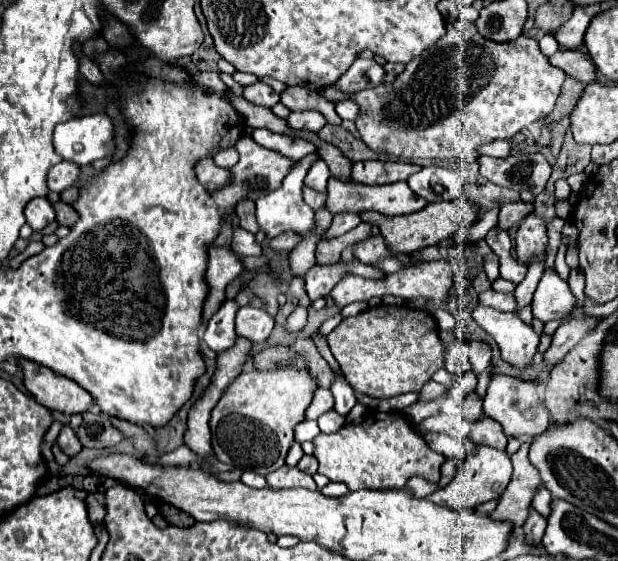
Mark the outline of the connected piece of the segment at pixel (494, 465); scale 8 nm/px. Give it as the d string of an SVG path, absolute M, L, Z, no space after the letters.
M466 440L464 446L466 446L466 458L460 462L454 480L446 488L436 490L428 496L428 500L436 502L438 506L446 506L446 508L452 508L458 512L470 510L476 504L482 504L488 500L498 500L498 496L506 490L510 476L512 476L512 462L510 462L510 456L506 452L500 452L500 450L490 448L490 446L474 444L470 440Z

